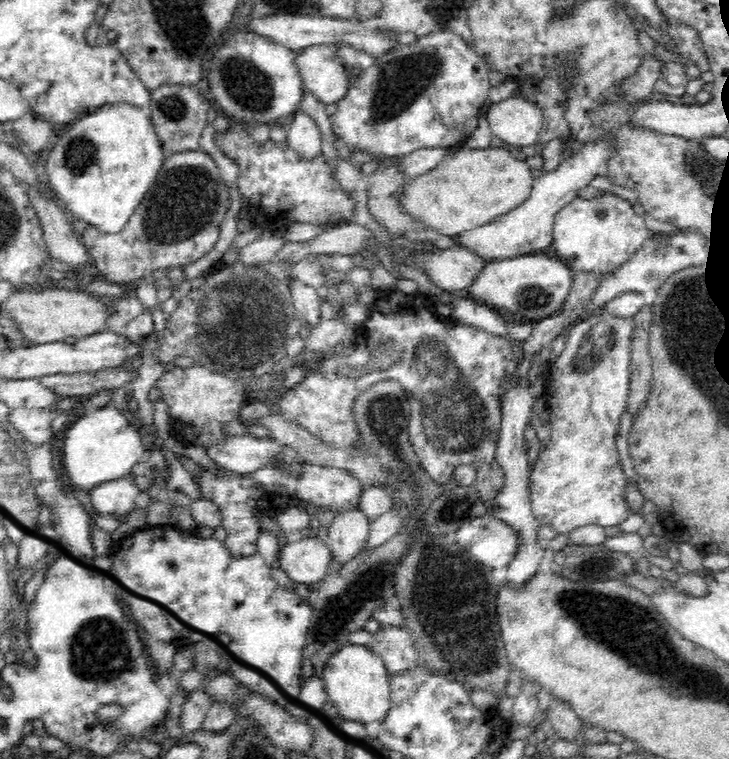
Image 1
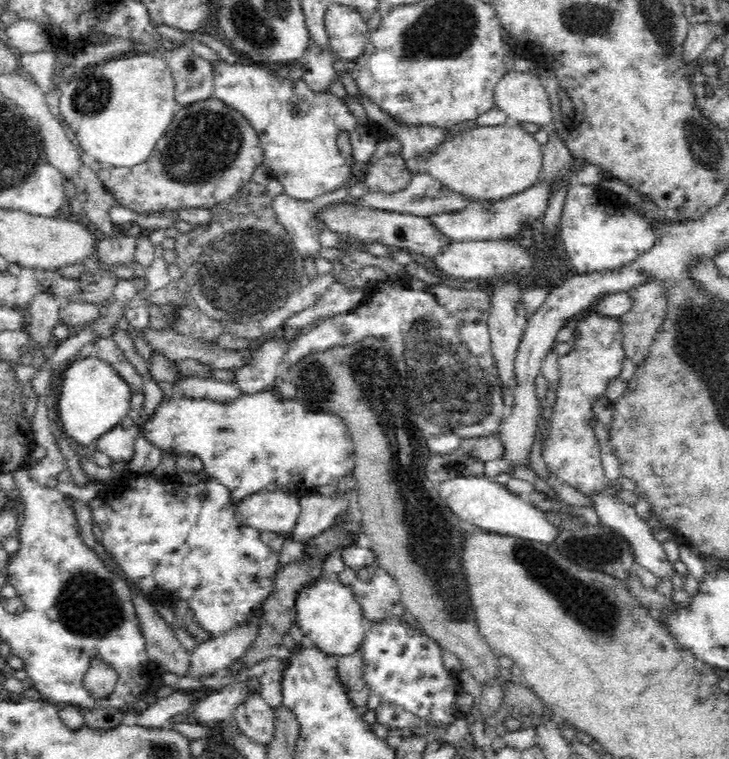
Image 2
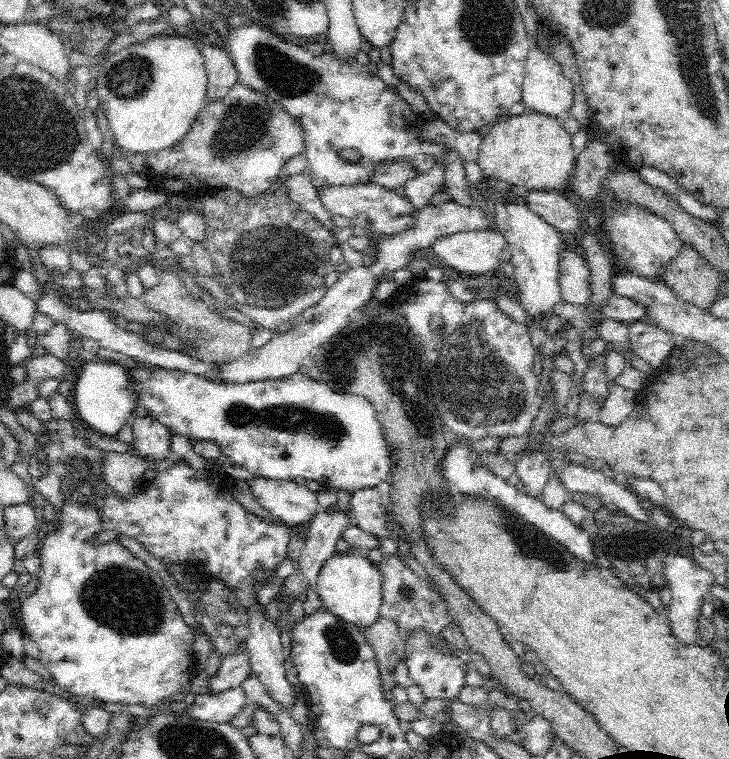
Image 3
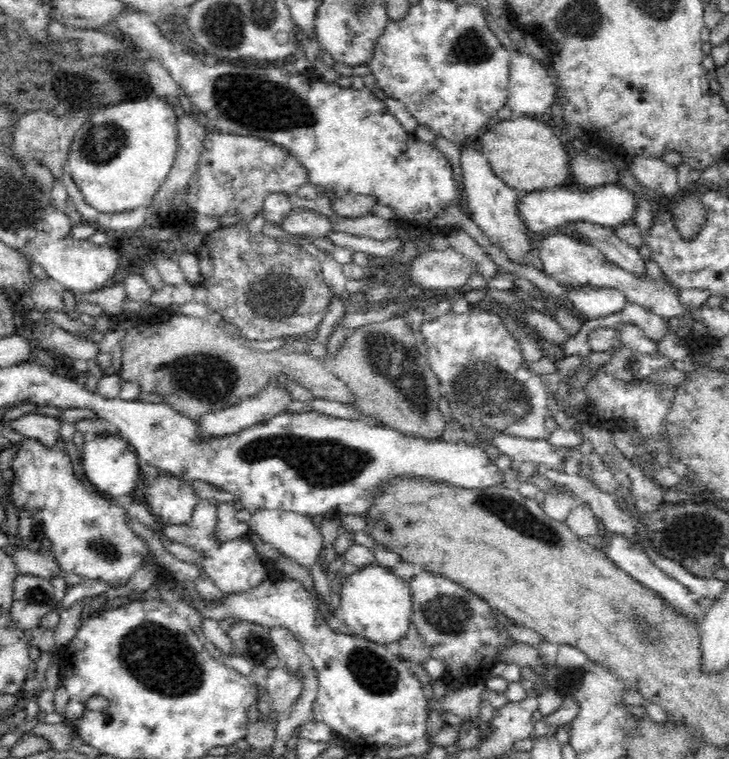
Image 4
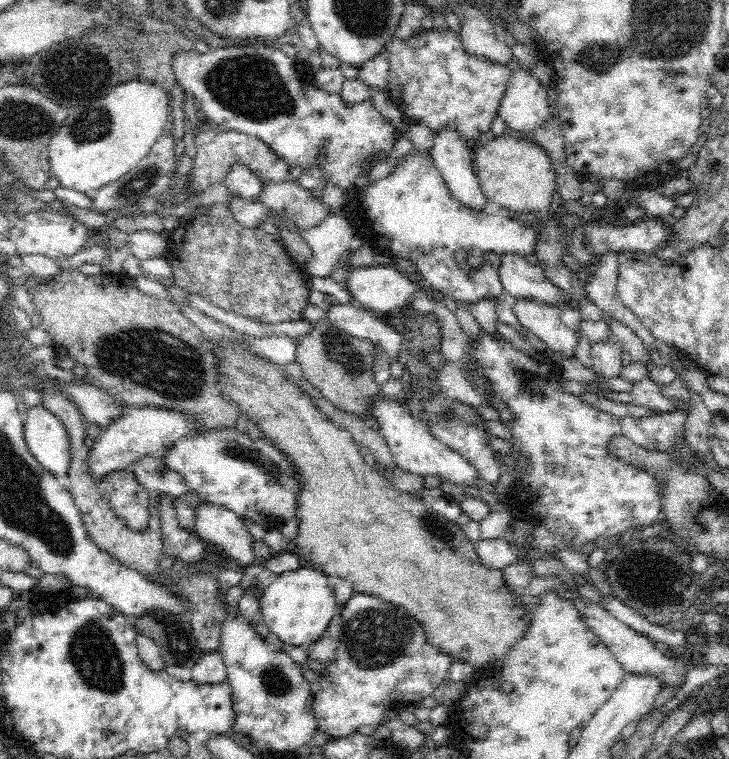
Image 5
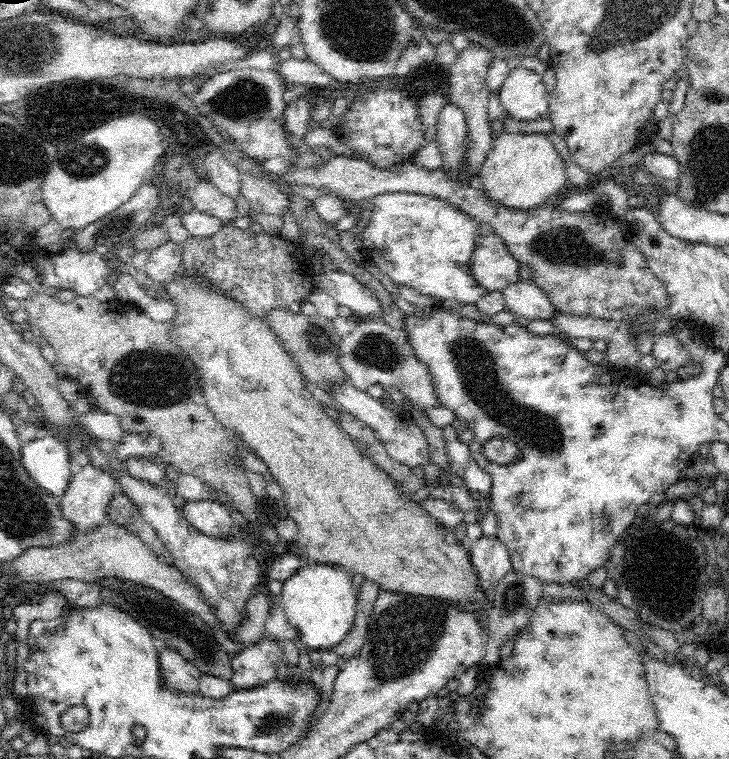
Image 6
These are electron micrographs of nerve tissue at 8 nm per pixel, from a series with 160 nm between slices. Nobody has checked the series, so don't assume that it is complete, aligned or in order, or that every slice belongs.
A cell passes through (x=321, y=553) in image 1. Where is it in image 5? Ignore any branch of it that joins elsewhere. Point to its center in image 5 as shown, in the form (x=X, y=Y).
(x=221, y=527)

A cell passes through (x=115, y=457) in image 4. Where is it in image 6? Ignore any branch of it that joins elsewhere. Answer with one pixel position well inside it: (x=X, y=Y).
(x=47, y=460)

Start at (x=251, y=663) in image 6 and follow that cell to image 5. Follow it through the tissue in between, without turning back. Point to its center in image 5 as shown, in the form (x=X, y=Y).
(x=208, y=669)

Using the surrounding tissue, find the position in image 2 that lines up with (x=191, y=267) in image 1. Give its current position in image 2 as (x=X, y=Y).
(x=202, y=208)

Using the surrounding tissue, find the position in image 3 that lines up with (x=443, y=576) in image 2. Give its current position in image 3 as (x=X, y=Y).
(x=464, y=567)

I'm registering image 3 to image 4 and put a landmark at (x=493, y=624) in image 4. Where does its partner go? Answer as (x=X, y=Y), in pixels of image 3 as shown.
(x=456, y=610)

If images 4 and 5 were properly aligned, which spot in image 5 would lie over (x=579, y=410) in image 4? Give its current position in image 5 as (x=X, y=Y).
(x=539, y=449)

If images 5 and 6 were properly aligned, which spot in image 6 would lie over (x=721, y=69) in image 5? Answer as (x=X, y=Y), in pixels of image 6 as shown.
(x=695, y=39)

